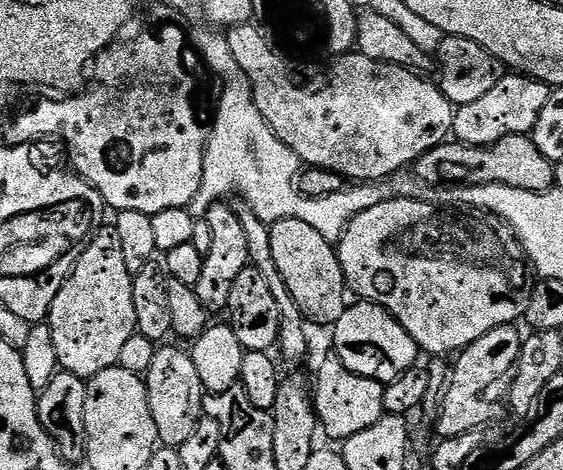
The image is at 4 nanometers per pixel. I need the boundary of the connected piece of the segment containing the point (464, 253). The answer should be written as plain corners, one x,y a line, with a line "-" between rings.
394,195
388,201
379,203
359,215
355,215
352,221
345,226
345,233
336,246
336,250
337,258
341,264
341,270
345,276
346,286
352,292
354,289
358,293
356,295
358,298
387,310
402,325
407,333
415,339
418,350
422,354
433,353
429,355
445,355
441,353
450,353
450,355
456,355
471,343
475,343
475,339
483,339
483,335
487,335
487,331
495,331
495,327
499,327
500,325
512,325
520,322
524,318
525,312
527,311
527,303
529,302
529,290
531,288
529,273
531,277
531,269
527,264
525,249
519,243
515,231
511,231
509,224
503,219
496,217
494,213
484,213
482,209
470,209
468,207
440,209
439,206
432,205
429,201
416,201
415,198
409,196

